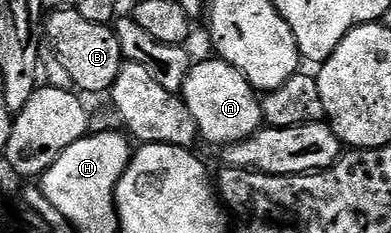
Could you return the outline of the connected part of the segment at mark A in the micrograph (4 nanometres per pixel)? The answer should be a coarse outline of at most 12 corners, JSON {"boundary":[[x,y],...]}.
{"boundary":[[217,56],[180,97],[217,148],[263,129],[259,91]]}

